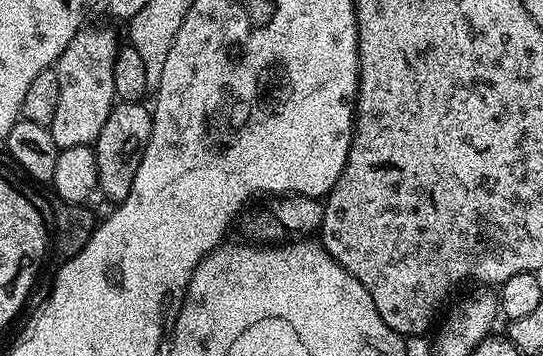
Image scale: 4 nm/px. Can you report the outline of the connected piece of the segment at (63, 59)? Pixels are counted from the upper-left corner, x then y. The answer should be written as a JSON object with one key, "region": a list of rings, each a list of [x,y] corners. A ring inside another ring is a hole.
{"region":[[[87,24],[76,32],[73,40],[69,40],[65,52],[61,52],[59,61],[53,67],[57,72],[57,84],[61,84],[61,96],[57,96],[57,112],[49,127],[60,150],[91,146],[101,128],[105,128],[105,120],[109,120],[109,112],[117,101],[113,64],[117,60],[120,45],[121,39],[109,27],[94,30],[91,24]]]}

